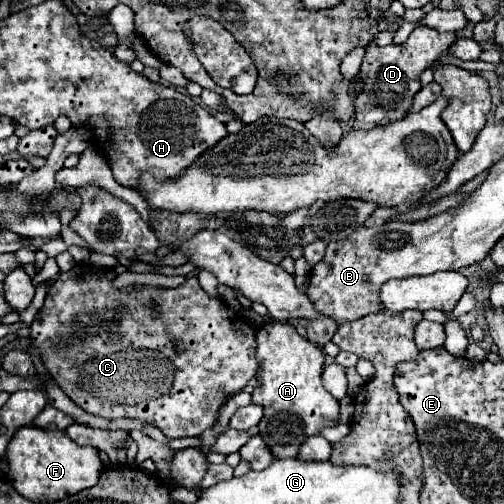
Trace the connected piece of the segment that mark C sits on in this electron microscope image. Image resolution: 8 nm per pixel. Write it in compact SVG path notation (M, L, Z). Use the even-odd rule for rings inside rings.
M77 264L77 268L69 270L69 272L61 272L59 278L55 280L55 284L49 288L47 296L45 296L45 304L43 308L37 312L35 320L33 320L33 340L29 340L29 346L27 350L35 350L39 352L47 372L55 378L55 382L59 384L59 388L77 404L81 406L85 412L89 414L95 414L95 416L103 416L103 418L135 418L135 420L143 420L147 424L153 424L157 426L169 440L173 438L183 438L183 436L199 436L203 434L205 430L213 428L219 420L219 410L221 406L237 392L241 392L247 382L257 374L257 358L255 358L255 348L257 348L257 342L255 342L255 334L257 334L257 328L251 326L243 316L239 316L235 310L231 310L223 300L215 300L215 298L209 298L207 292L199 286L197 278L191 276L187 278L181 286L177 288L159 288L159 286L131 284L123 288L115 288L113 282L115 282L117 274L113 274L111 270L95 270L95 268L89 268L85 264ZM157 308L157 316L153 316ZM81 314L95 314L99 316L101 320L97 324L91 324L91 326L83 326L81 328L81 336L77 336L73 330L73 324L75 324L75 318L79 318ZM115 326L117 330L111 332L109 328Z

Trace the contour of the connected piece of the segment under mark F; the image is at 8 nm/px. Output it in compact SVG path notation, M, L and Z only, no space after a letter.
M33 424L19 428L7 446L9 478L15 490L29 500L59 500L77 494L97 484L103 470L99 450L91 446L77 446L65 432L43 432Z

